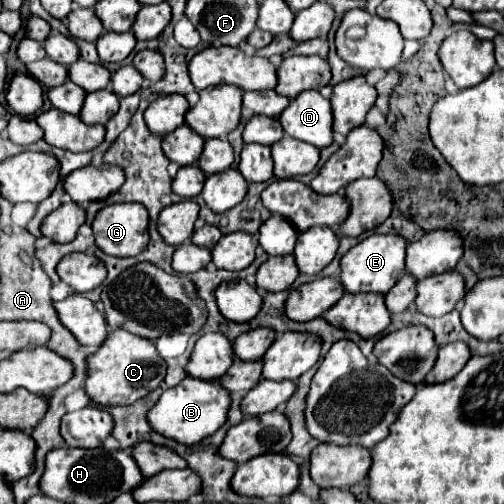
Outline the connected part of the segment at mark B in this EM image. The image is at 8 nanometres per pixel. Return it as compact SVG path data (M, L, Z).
M186 377L180 385L176 385L176 389L168 389L160 395L160 401L152 407L152 413L148 413L148 423L164 437L172 437L184 445L194 445L224 425L228 407L228 391L224 391L218 383L212 385L202 379Z

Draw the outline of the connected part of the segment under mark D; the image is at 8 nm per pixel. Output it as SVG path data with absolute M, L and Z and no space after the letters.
M304 91L292 99L292 105L280 115L280 123L286 135L316 145L318 149L334 141L330 101L318 91Z

